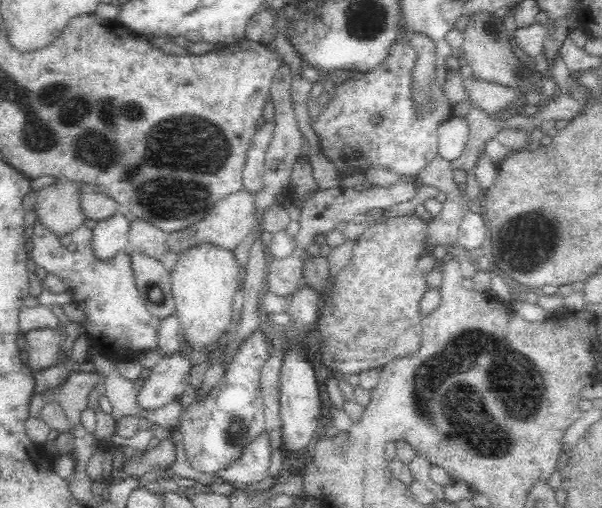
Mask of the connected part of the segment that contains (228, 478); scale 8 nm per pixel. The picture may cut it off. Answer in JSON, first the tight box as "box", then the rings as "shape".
{"box":[212,432,272,486],"shape":[[[264,432],[255,442],[245,446],[242,455],[229,467],[212,473],[224,482],[254,486],[268,477],[272,449]]]}

